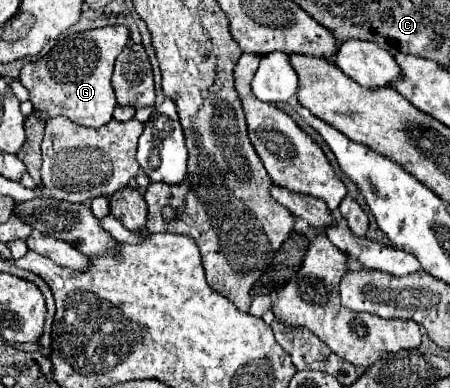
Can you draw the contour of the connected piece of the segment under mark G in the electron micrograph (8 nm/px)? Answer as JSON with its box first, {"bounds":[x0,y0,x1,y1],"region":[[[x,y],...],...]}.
{"bounds":[18,26,130,128],"region":[[[104,26],[66,36],[40,60],[24,64],[18,80],[28,90],[28,100],[36,110],[48,116],[66,116],[74,124],[86,128],[100,128],[112,120],[116,108],[110,78],[116,54],[122,52],[128,40],[130,32],[126,26]]]}

